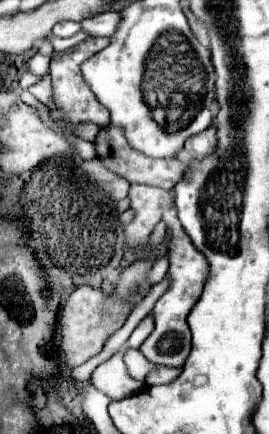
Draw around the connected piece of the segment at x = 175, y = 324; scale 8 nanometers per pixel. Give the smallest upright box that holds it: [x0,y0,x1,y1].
[139,237,207,368]

